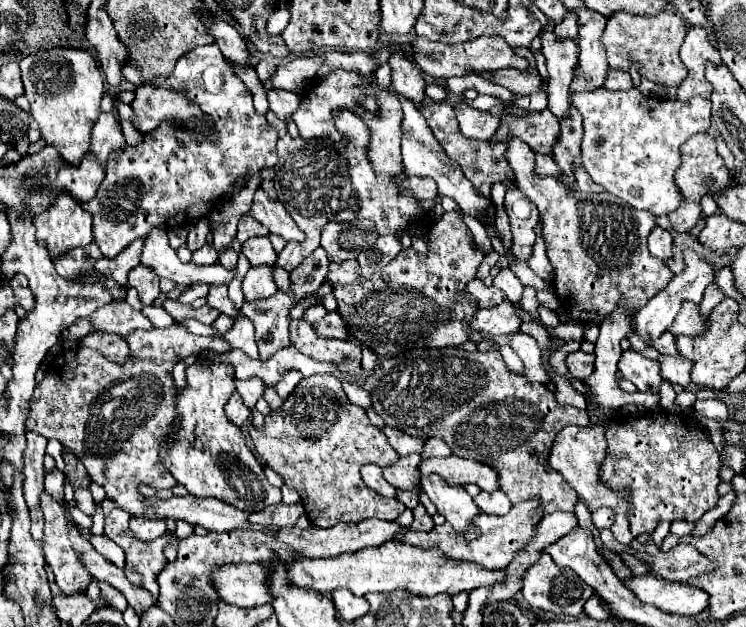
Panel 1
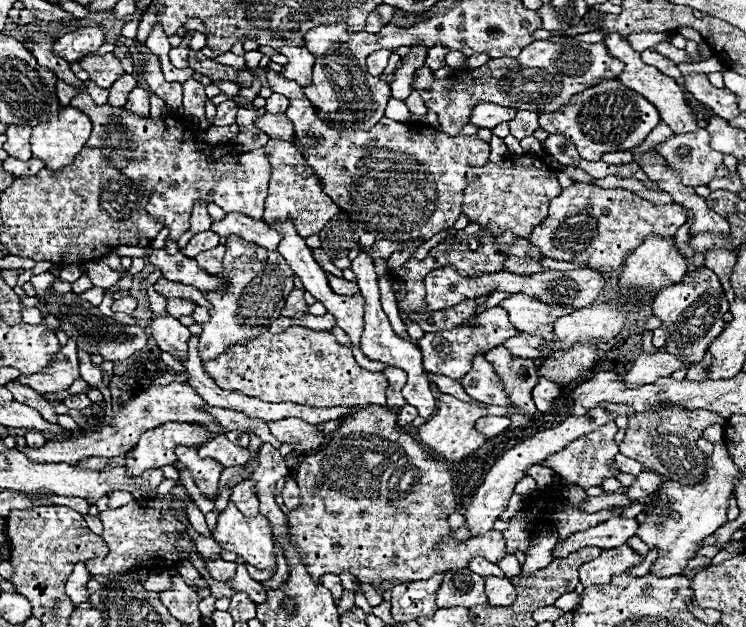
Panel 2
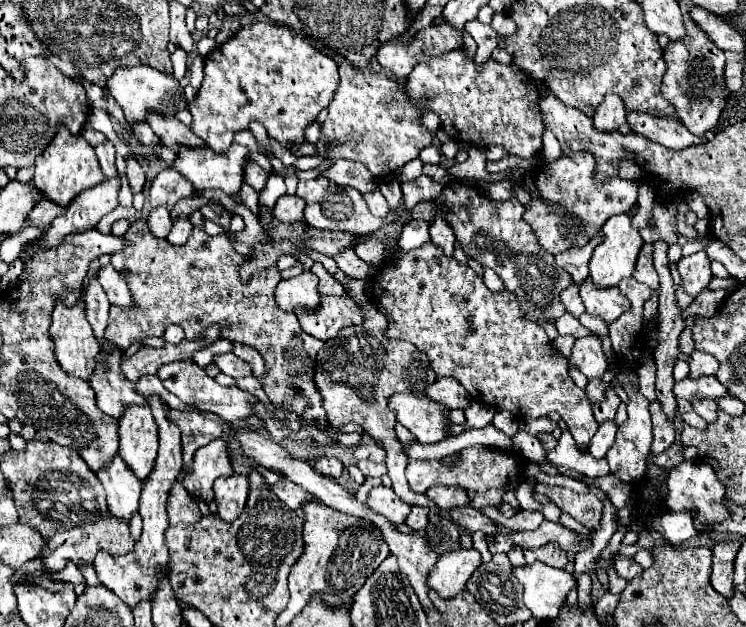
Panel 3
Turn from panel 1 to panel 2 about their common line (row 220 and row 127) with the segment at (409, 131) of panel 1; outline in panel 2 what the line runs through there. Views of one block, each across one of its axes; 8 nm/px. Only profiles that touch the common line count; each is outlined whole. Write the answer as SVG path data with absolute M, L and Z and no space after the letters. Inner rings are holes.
M482 102L474 108L472 112L472 118L470 122L476 124L478 128L494 128L498 126L500 122L510 122L514 116L516 116L518 110L514 108L506 108L506 106L498 106L498 104L488 104L488 102Z

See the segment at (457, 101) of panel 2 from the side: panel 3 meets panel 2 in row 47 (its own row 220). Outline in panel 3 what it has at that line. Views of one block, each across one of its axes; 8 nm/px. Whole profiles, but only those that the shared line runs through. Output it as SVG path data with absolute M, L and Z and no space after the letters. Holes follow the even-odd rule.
M578 152L572 156L560 156L546 170L542 170L534 176L538 194L532 194L534 204L532 204L532 208L528 208L524 212L524 220L534 228L538 242L542 244L544 250L558 254L572 246L584 246L602 228L602 224L610 216L630 210L632 204L636 202L638 186L632 180L614 178L606 184L600 184L592 178L594 168L596 168L596 162L594 162L592 154ZM538 196L562 206L566 210L566 214L550 214Z

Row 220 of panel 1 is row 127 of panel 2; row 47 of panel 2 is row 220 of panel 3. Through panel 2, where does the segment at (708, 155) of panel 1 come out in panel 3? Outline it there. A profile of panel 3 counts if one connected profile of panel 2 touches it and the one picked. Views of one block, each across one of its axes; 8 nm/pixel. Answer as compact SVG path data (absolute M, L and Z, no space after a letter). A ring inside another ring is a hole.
M618 214L604 222L604 242L596 246L590 258L590 278L594 286L614 288L626 276L632 276L636 256L642 246L642 238L636 228L630 226L628 214Z

